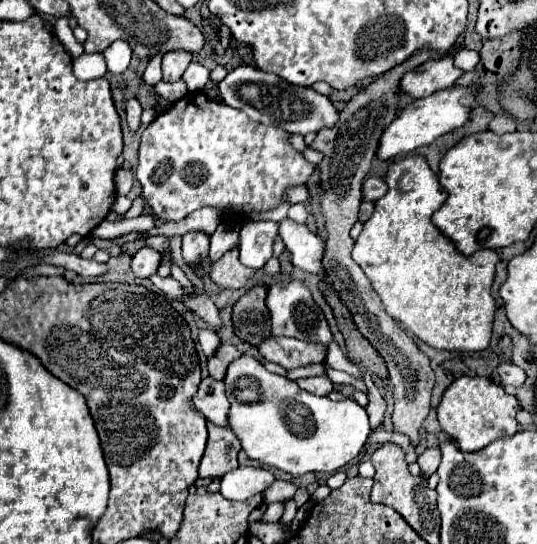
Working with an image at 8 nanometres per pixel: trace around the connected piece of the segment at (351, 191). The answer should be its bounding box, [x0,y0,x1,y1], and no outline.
[312,33,465,446]

